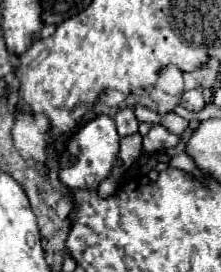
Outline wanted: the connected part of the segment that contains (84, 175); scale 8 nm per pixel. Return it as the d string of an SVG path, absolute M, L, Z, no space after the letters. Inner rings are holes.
M101 114L95 120L87 122L73 138L67 142L67 150L61 154L59 164L59 178L63 184L67 184L71 190L97 190L97 186L111 174L117 156L119 156L119 134L115 128L115 122Z

